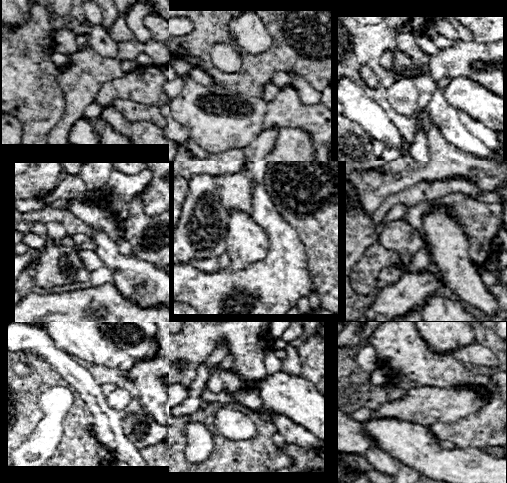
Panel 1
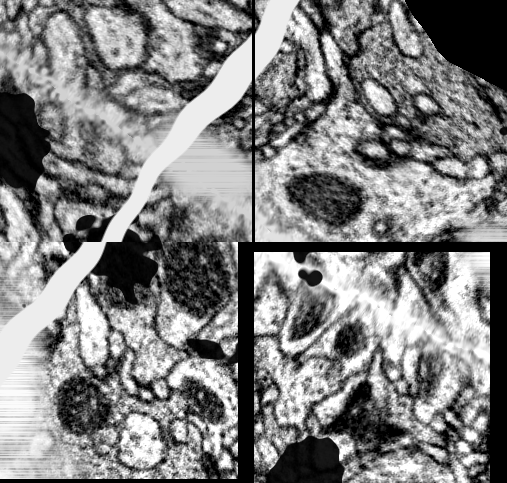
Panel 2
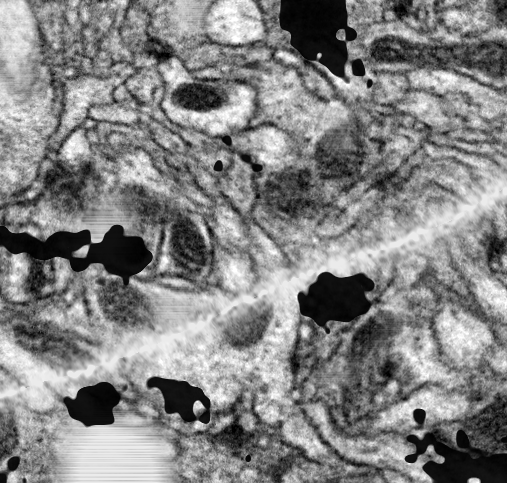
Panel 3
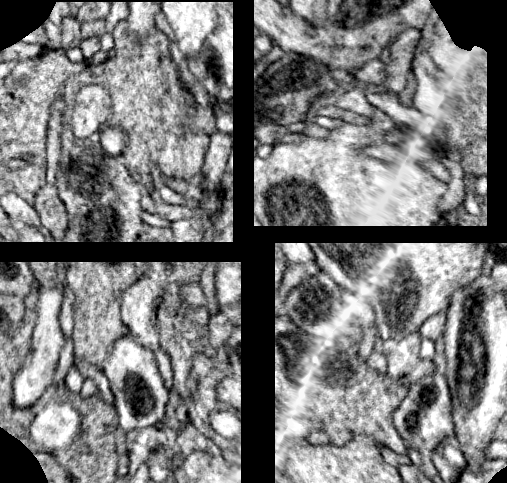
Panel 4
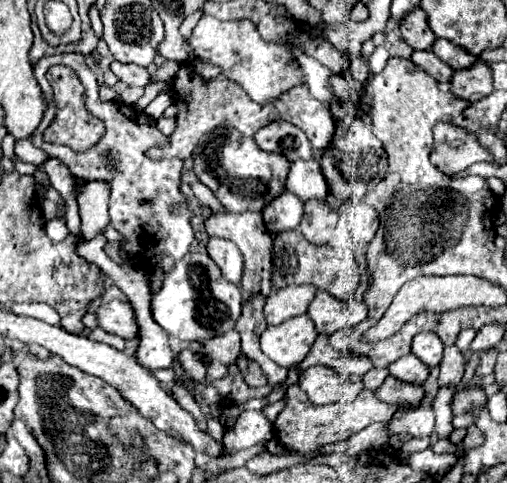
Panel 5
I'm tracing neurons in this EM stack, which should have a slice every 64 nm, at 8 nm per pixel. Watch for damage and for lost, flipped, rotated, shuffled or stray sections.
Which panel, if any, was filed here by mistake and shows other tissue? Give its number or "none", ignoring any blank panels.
5

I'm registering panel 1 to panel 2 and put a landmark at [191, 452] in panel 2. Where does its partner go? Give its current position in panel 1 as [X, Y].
[200, 53]

